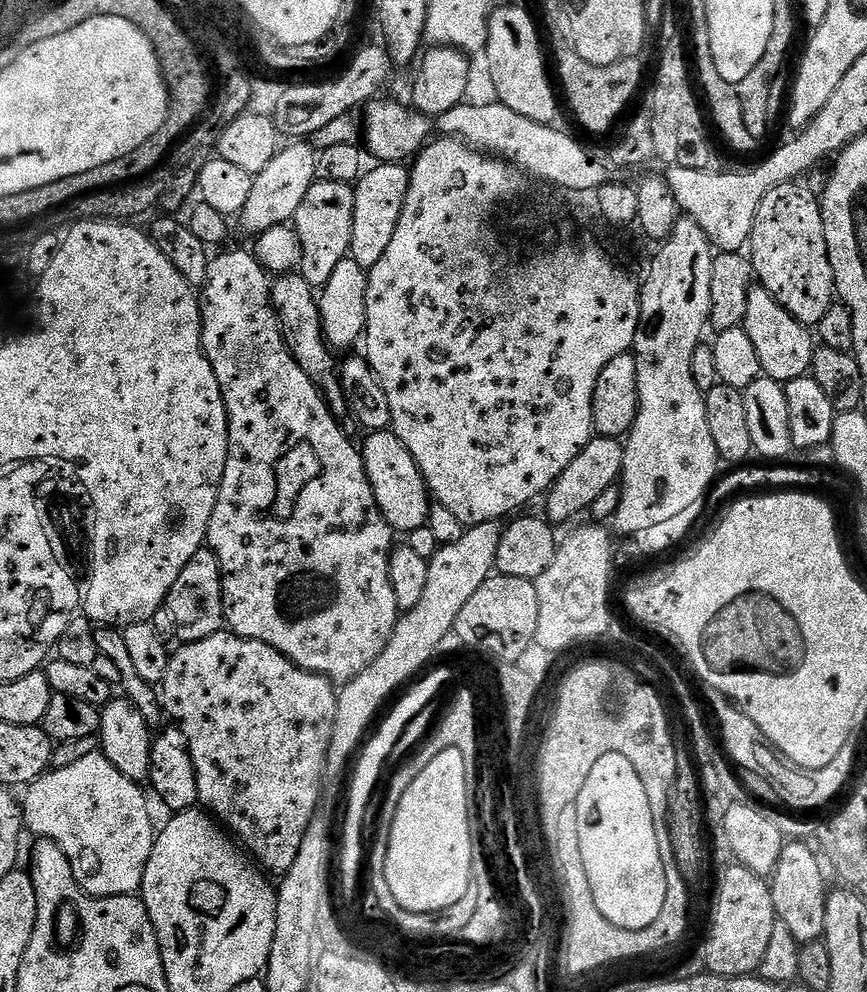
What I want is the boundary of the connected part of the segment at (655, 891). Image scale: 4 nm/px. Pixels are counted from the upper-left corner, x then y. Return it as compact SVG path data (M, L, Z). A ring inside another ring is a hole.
M611 752L598 758L574 807L578 814L578 843L582 845L586 878L590 878L590 890L594 890L594 902L598 910L602 910L602 918L627 932L648 928L650 922L662 914L668 879L664 855L658 850L650 798L646 798L638 770L634 770L622 754Z

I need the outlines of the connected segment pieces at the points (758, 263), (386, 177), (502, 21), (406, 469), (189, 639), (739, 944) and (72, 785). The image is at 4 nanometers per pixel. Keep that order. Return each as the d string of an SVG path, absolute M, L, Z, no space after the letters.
M793 182L791 184L779 184L777 188L772 188L762 198L762 202L758 206L758 214L754 218L754 230L750 241L750 259L752 261L752 271L755 279L758 281L759 287L764 288L772 295L781 306L791 314L798 322L809 326L819 326L822 317L826 314L826 310L830 310L830 306L837 299L836 295L836 279L834 278L834 270L830 266L830 258L828 257L828 247L826 246L826 230L824 229L824 219L822 218L822 210L820 209L820 200L808 188L803 188L803 183Z
M380 162L375 166L377 168L369 167L354 185L356 197L350 259L366 270L373 268L378 258L386 254L386 246L390 246L390 238L394 238L394 230L406 202L410 175L409 169L400 162Z
M508 2L495 8L488 20L487 52L498 88L499 103L510 106L510 110L518 110L522 118L552 124L556 116L558 92L553 81L552 84L548 81L550 68L549 65L548 68L544 65L544 52L540 49L540 32L536 29L531 14L526 9Z
M372 430L367 435L364 444L362 443L362 455L382 518L396 534L409 534L427 525L433 501L422 470L418 470L418 462L414 462L414 454L406 450L406 442L402 442L396 432Z
M200 548L198 554L194 554L194 558L186 562L186 570L178 574L178 582L174 582L166 606L174 617L177 641L193 644L202 638L210 638L225 627L224 575L222 566L211 548Z
M733 863L719 873L712 921L704 940L704 967L714 976L750 976L759 973L760 963L770 946L770 933L776 925L774 898L769 881L749 868Z
M97 750L94 754L86 754L86 758L82 758L78 762L74 762L74 766L66 766L65 768L57 768L49 770L44 775L38 777L36 781L27 785L25 796L22 796L24 806L24 826L29 833L33 832L33 837L42 840L52 840L62 850L62 854L66 854L66 858L70 862L70 866L74 870L74 878L80 883L81 888L90 896L131 896L139 893L142 886L142 878L146 874L146 862L150 862L150 850L156 841L157 829L152 828L152 812L148 809L148 800L144 797L145 789L134 783L130 778L126 778L126 774L121 774L111 762L104 757L104 753Z

